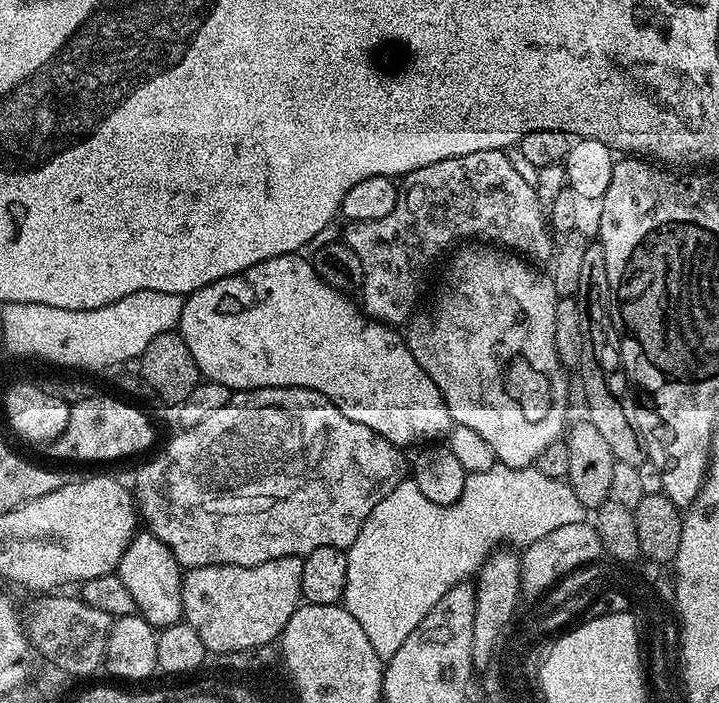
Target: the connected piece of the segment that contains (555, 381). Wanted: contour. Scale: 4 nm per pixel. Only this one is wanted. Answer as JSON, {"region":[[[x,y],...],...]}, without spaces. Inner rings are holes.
{"region":[[[468,246],[465,252],[460,252],[452,260],[452,273],[448,276],[448,289],[444,292],[444,297],[440,300],[440,305],[433,310],[432,316],[413,315],[407,325],[406,343],[408,349],[414,354],[418,366],[430,374],[434,386],[442,394],[446,406],[452,415],[453,425],[469,428],[490,451],[496,455],[495,459],[504,464],[507,468],[527,468],[535,465],[536,459],[550,445],[557,443],[565,435],[566,424],[564,419],[568,416],[568,380],[566,369],[560,363],[556,353],[556,343],[554,342],[554,314],[556,313],[557,294],[556,288],[552,284],[551,275],[539,272],[539,267],[533,266],[527,259],[513,254],[508,250],[501,250],[496,246]]]}

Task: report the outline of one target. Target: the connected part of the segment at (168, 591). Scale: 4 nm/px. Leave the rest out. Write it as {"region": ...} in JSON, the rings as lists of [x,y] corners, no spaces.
{"region":[[[147,530],[137,531],[136,535],[132,537],[130,546],[126,546],[126,550],[122,554],[118,575],[122,578],[122,583],[126,585],[126,590],[130,590],[130,598],[134,598],[136,612],[146,622],[150,622],[153,628],[159,630],[169,628],[171,624],[181,623],[184,614],[182,565],[177,562],[171,550],[156,535]]]}

